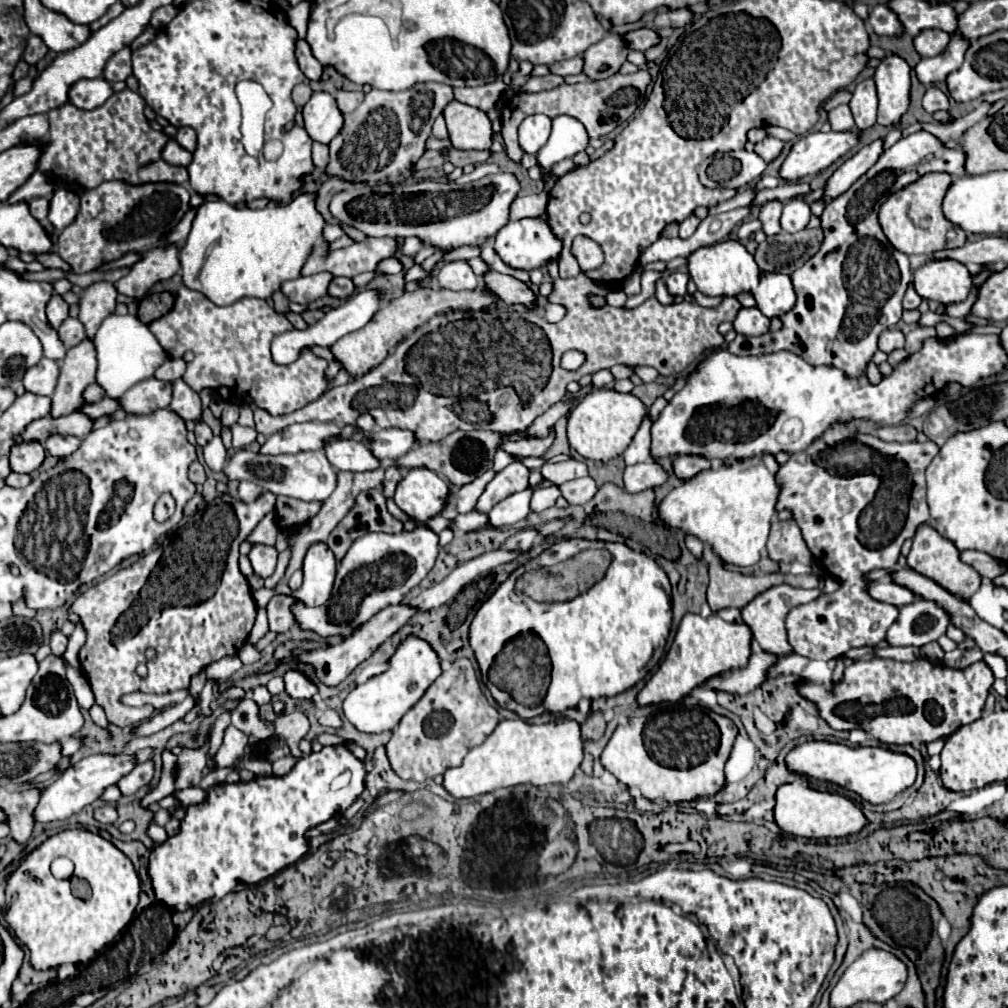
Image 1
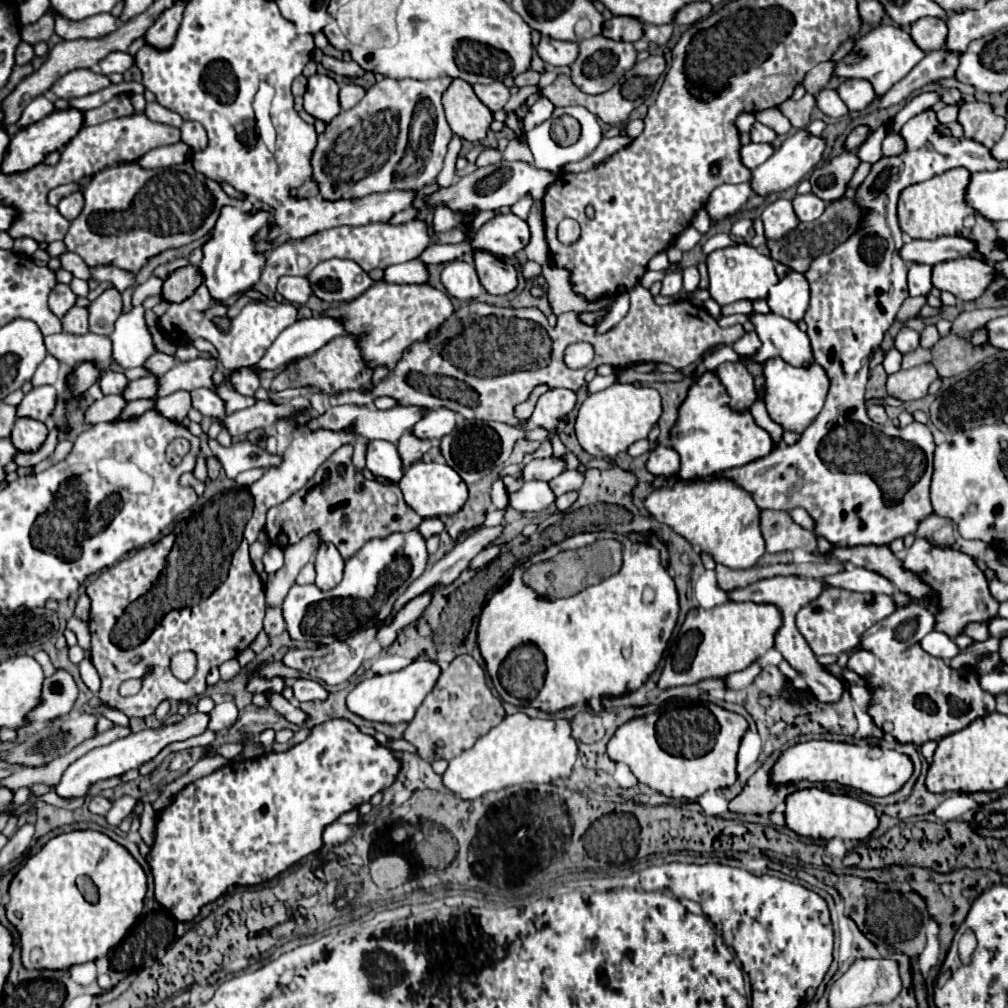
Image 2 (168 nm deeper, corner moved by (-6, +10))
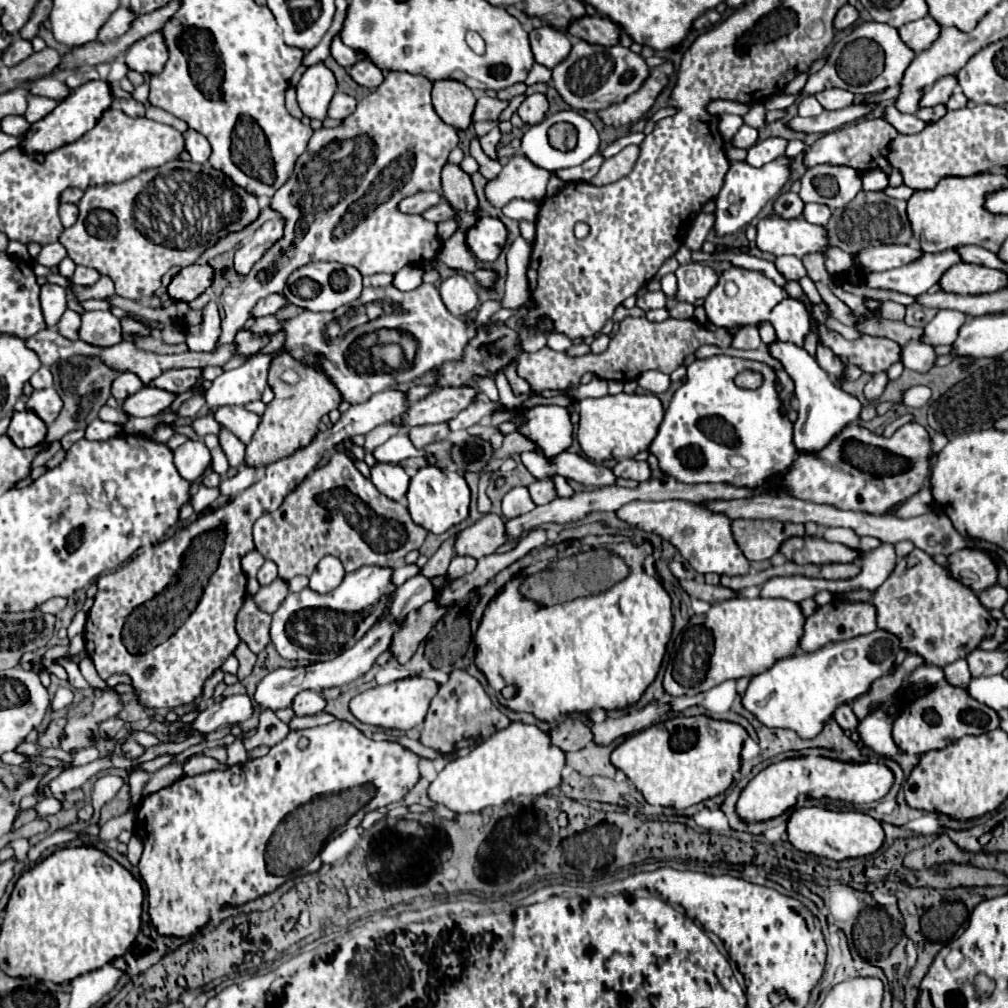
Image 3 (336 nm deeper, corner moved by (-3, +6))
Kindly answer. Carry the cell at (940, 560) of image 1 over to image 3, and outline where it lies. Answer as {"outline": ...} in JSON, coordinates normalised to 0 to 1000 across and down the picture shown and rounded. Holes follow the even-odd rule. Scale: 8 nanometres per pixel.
{"outline":[[[906,546],[894,554],[880,577],[866,589],[872,623],[890,629],[894,641],[910,647],[920,659],[938,661],[949,653],[957,653],[973,633],[985,631],[989,615],[973,601],[973,595],[961,581],[953,581],[938,562],[930,560],[916,546]]]}

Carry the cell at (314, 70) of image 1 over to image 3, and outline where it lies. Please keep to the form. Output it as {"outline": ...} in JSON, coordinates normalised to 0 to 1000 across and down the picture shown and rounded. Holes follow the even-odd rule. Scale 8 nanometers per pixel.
{"outline":[[[358,60],[354,63],[350,63],[348,67],[344,67],[344,73],[358,85],[364,85],[364,87],[374,87],[378,81],[380,81],[380,73],[378,69],[368,63],[366,60]]]}

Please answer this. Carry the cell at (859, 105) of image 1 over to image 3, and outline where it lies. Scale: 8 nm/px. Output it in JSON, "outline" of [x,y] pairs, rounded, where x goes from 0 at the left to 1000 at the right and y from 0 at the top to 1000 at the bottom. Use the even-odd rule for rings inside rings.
{"outline":[[[830,87],[816,89],[816,91],[809,93],[809,97],[814,101],[814,105],[818,109],[834,109],[834,107],[844,105],[846,99],[848,99],[846,91],[842,91],[842,89],[830,89]]]}

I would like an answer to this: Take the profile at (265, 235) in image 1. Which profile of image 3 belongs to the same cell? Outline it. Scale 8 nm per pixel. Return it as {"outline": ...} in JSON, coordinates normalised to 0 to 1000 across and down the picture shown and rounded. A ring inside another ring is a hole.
{"outline":[[[209,298],[203,306],[201,306],[201,319],[199,319],[199,327],[195,329],[188,329],[186,331],[186,343],[189,349],[209,349],[213,345],[213,339],[217,335],[217,304],[213,298]]]}

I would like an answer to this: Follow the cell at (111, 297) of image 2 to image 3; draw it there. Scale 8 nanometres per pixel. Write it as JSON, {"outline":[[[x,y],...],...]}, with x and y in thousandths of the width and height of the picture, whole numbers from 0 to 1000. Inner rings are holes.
{"outline":[[[108,308],[84,310],[80,313],[78,333],[94,343],[112,343],[122,337],[118,315],[114,315]]]}

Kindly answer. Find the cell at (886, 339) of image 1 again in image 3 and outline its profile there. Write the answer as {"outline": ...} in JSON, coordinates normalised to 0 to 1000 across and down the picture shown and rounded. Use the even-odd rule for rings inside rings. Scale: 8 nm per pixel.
{"outline":[[[902,337],[894,345],[894,359],[898,361],[898,365],[920,369],[926,363],[926,357],[928,357],[926,343],[918,341],[914,337]]]}

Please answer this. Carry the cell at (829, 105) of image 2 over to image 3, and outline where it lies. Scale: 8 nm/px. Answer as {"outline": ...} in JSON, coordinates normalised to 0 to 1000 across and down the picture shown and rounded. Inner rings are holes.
{"outline":[[[801,95],[801,97],[797,97],[797,99],[793,101],[793,115],[797,115],[797,117],[813,115],[816,109],[818,109],[818,107],[811,101],[809,95]]]}

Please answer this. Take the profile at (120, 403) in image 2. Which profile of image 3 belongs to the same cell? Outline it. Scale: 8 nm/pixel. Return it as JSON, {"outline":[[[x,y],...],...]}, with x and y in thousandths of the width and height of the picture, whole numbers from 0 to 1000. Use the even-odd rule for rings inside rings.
{"outline":[[[144,383],[136,391],[124,395],[124,399],[120,399],[120,407],[128,413],[154,413],[158,409],[166,409],[172,397],[174,391]]]}

